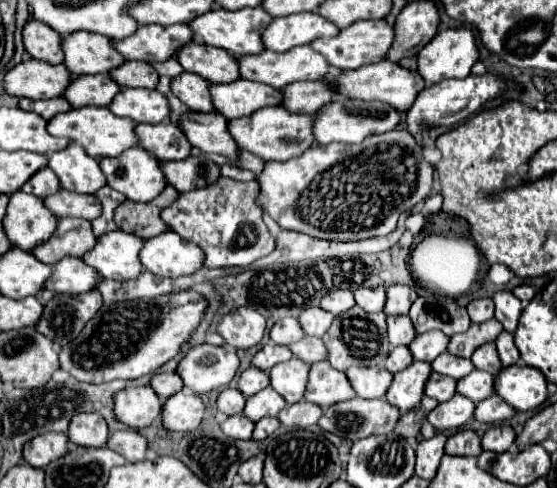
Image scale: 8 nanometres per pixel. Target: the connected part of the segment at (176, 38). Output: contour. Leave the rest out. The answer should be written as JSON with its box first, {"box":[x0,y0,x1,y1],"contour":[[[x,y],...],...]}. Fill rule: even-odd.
{"box":[112,25,194,63],"contour":[[[138,25],[136,33],[126,37],[126,41],[112,41],[114,49],[126,59],[158,63],[174,57],[176,49],[190,41],[194,35],[188,25]]]}

